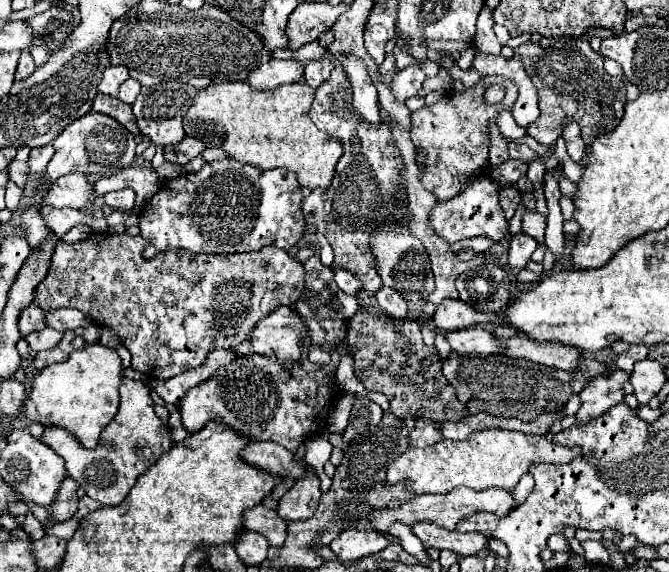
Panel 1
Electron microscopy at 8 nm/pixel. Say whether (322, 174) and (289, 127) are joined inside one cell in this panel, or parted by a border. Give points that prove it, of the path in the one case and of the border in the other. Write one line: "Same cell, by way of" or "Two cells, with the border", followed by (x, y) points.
Same cell, by way of (321, 159), (311, 143)

